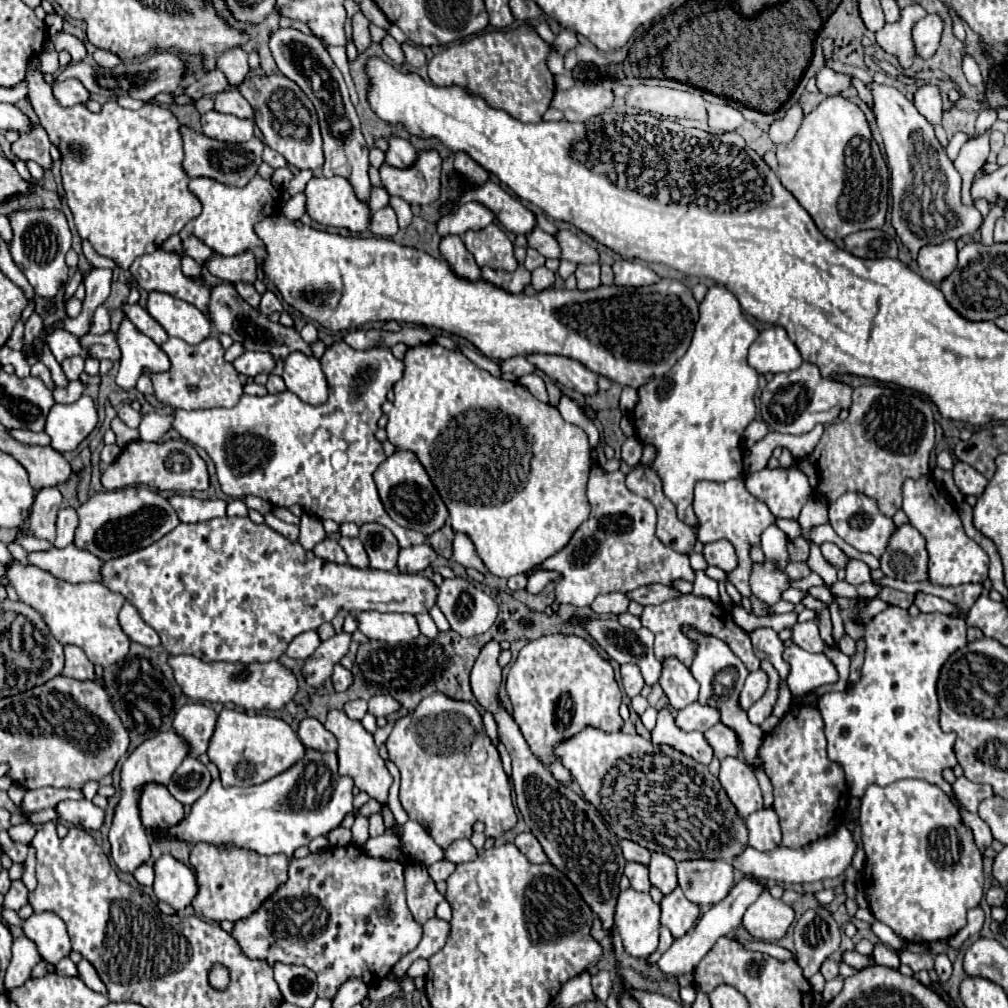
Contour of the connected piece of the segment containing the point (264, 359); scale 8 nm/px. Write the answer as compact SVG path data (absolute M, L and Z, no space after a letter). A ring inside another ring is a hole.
M243 352L235 362L233 362L235 370L253 378L261 372L269 374L275 366L275 360L271 360L271 356L267 356L267 352Z

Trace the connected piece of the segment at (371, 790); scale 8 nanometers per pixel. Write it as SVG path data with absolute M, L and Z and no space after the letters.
M331 710L327 714L327 720L325 720L325 728L329 732L335 734L335 738L339 740L339 750L337 750L337 756L339 756L339 774L341 776L351 776L355 780L355 786L361 790L361 792L367 792L369 798L381 802L381 804L387 804L387 796L389 796L389 788L393 784L393 778L385 766L385 760L379 756L377 752L377 746L373 742L373 734L369 734L359 720L351 720L343 710Z

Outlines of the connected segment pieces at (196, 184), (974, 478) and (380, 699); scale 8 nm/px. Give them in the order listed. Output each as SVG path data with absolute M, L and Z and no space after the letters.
M257 174L253 180L249 180L247 186L233 188L211 178L193 178L189 182L189 188L201 200L203 212L201 220L191 220L185 224L185 228L181 230L181 238L197 236L209 248L213 248L223 256L237 256L243 254L245 250L263 248L263 240L255 234L253 228L257 222L277 212L277 194L269 180L263 180Z
M957 462L953 468L953 476L955 476L955 484L963 496L981 496L983 490L987 488L987 478L983 474L979 474L975 468L971 468L969 464Z
M381 694L381 696L373 696L369 700L369 712L375 714L375 716L391 716L395 712L401 710L401 704L399 700L395 700L393 696L389 694Z

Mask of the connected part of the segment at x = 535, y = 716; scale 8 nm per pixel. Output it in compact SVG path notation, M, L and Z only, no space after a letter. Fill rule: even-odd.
M555 634L527 642L511 664L505 686L513 704L513 718L531 752L543 764L555 760L553 750L559 740L575 736L585 726L595 726L605 732L619 732L623 726L619 716L621 690L615 682L613 668L583 638Z

